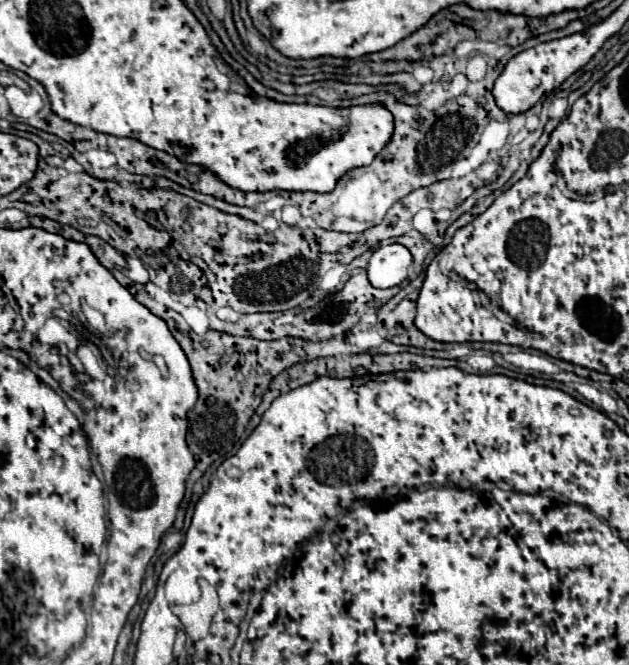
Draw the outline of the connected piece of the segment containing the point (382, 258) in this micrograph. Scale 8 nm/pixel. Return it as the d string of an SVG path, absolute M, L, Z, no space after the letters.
M386 245L372 253L368 263L368 281L372 287L388 289L400 285L408 277L412 255L404 245Z

